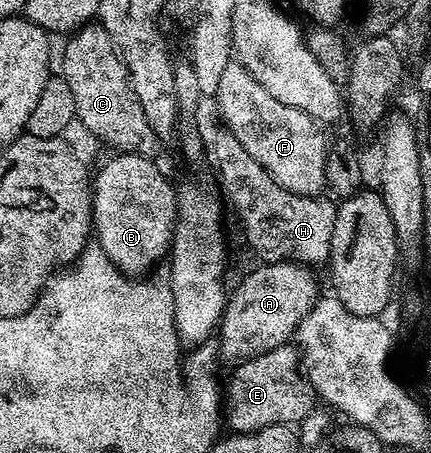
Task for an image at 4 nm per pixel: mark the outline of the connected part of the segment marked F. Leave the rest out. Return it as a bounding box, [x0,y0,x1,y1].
[216,61,328,197]

